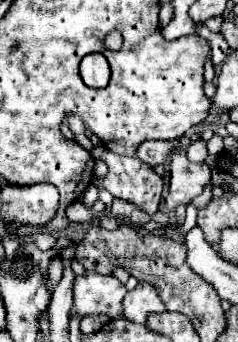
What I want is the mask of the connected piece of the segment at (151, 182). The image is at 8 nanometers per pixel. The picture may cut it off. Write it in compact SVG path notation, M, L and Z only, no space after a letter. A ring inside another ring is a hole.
M104 145L92 147L90 153L92 153L96 159L102 159L102 161L108 165L108 175L102 177L102 179L94 179L94 181L92 181L92 185L94 185L96 189L106 189L106 191L112 193L116 199L134 203L140 211L146 211L148 215L154 215L154 213L158 211L164 181L162 181L162 177L158 177L158 175L152 171L152 167L148 167L146 163L142 163L142 161L136 159L136 157L116 155L116 153L108 151Z

